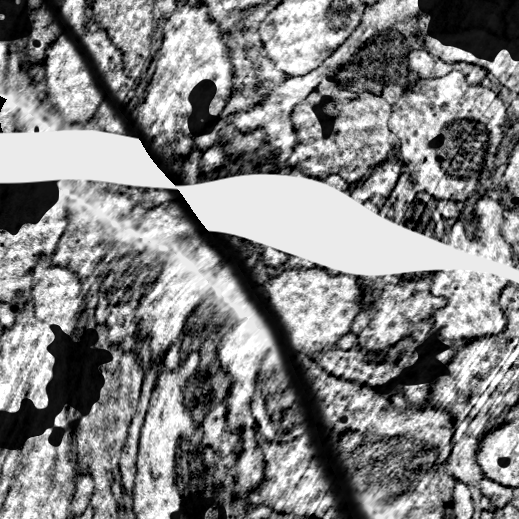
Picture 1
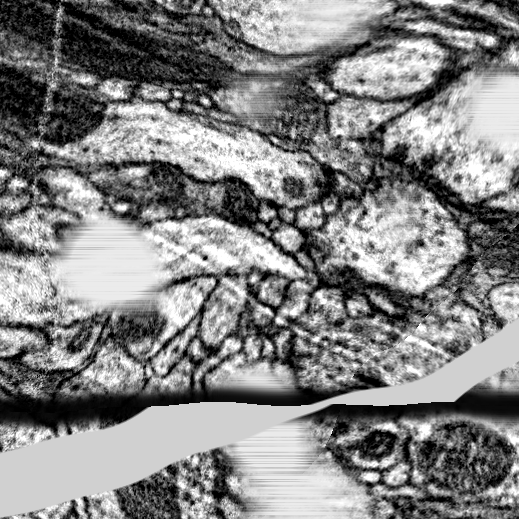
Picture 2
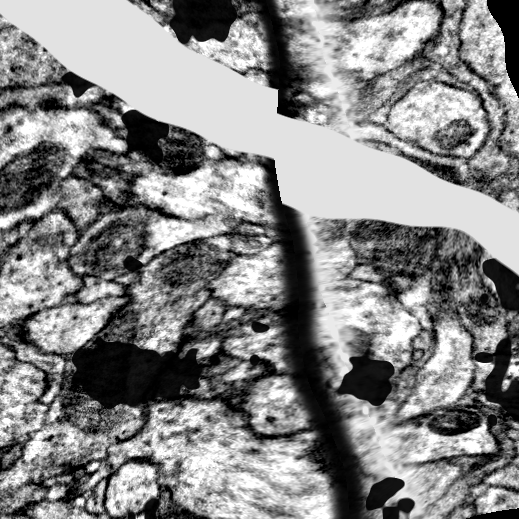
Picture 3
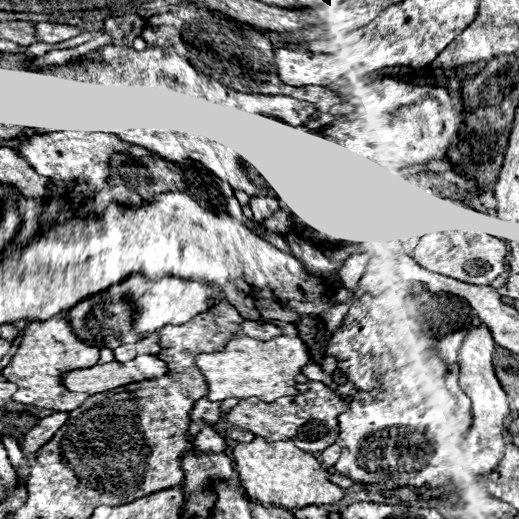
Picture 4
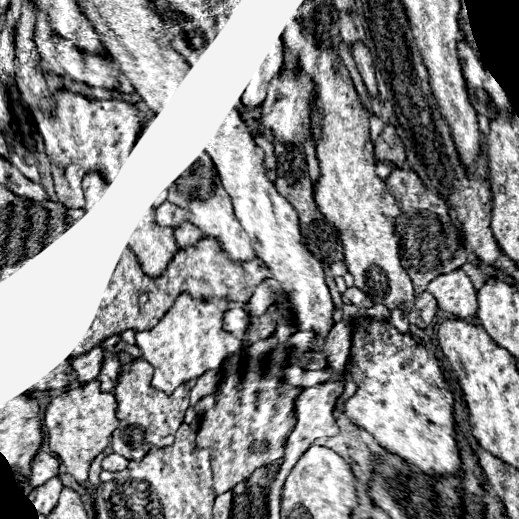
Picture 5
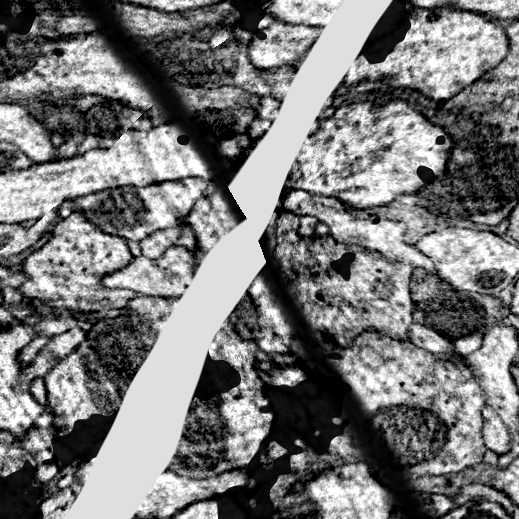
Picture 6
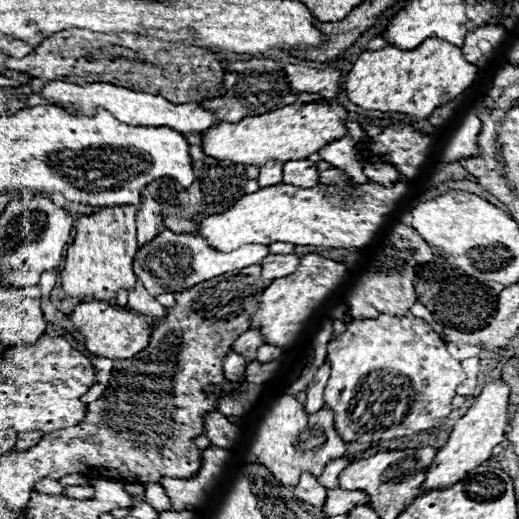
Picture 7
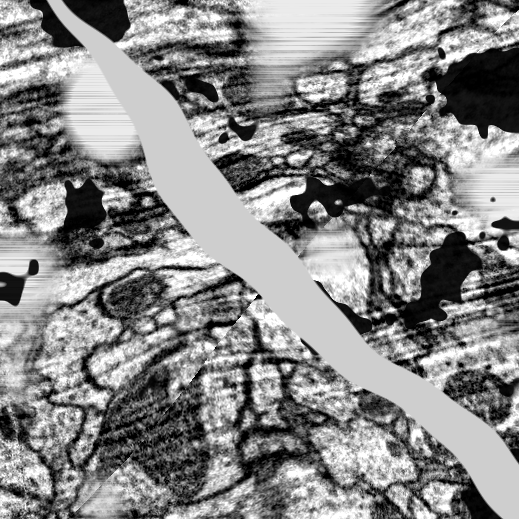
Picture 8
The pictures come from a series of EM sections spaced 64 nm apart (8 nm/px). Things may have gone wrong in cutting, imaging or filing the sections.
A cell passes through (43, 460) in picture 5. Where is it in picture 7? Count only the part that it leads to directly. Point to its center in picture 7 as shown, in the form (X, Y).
(309, 490)

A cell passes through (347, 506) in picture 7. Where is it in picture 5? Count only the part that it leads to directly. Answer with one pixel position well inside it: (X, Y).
(48, 494)

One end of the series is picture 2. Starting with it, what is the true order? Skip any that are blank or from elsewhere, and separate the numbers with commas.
2, 6, 5, 4, 8, 1, 3, 7

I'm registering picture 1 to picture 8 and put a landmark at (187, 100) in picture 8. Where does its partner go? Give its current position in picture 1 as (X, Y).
(115, 345)

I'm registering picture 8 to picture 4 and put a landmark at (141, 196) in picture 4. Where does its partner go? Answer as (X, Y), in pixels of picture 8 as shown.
(132, 238)

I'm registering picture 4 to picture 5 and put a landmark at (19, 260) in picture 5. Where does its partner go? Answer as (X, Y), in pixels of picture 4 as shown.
(144, 439)

